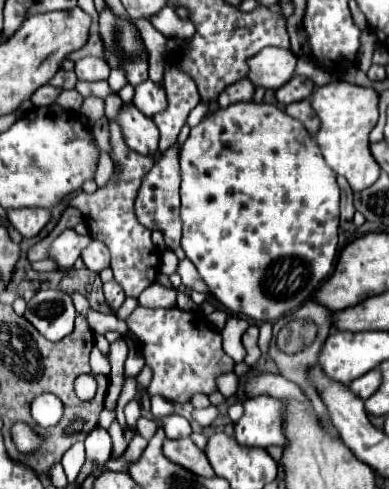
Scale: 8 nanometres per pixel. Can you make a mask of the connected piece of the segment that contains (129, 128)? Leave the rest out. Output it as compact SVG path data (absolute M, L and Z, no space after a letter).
M131 106L131 108L119 110L117 122L123 128L125 142L129 144L131 150L137 150L139 154L151 156L153 160L157 160L161 156L157 150L159 130L151 118L147 118L135 106Z

